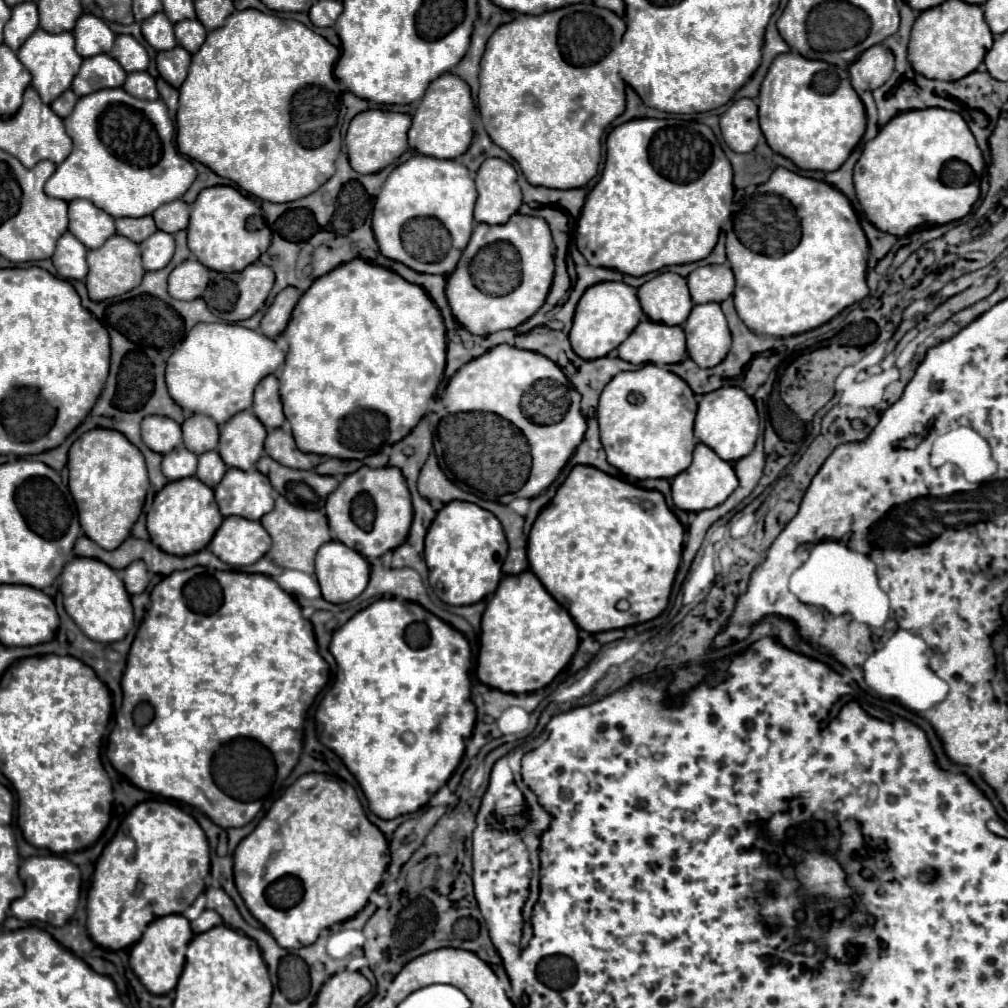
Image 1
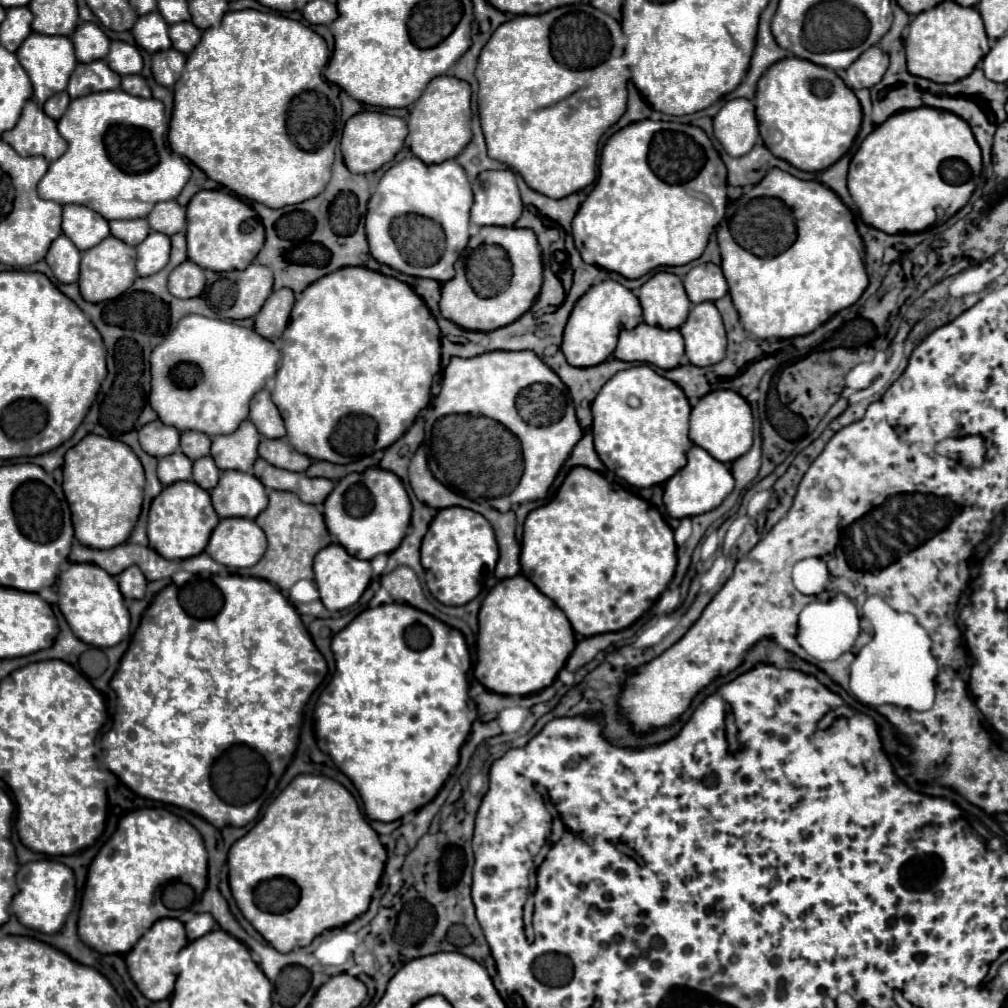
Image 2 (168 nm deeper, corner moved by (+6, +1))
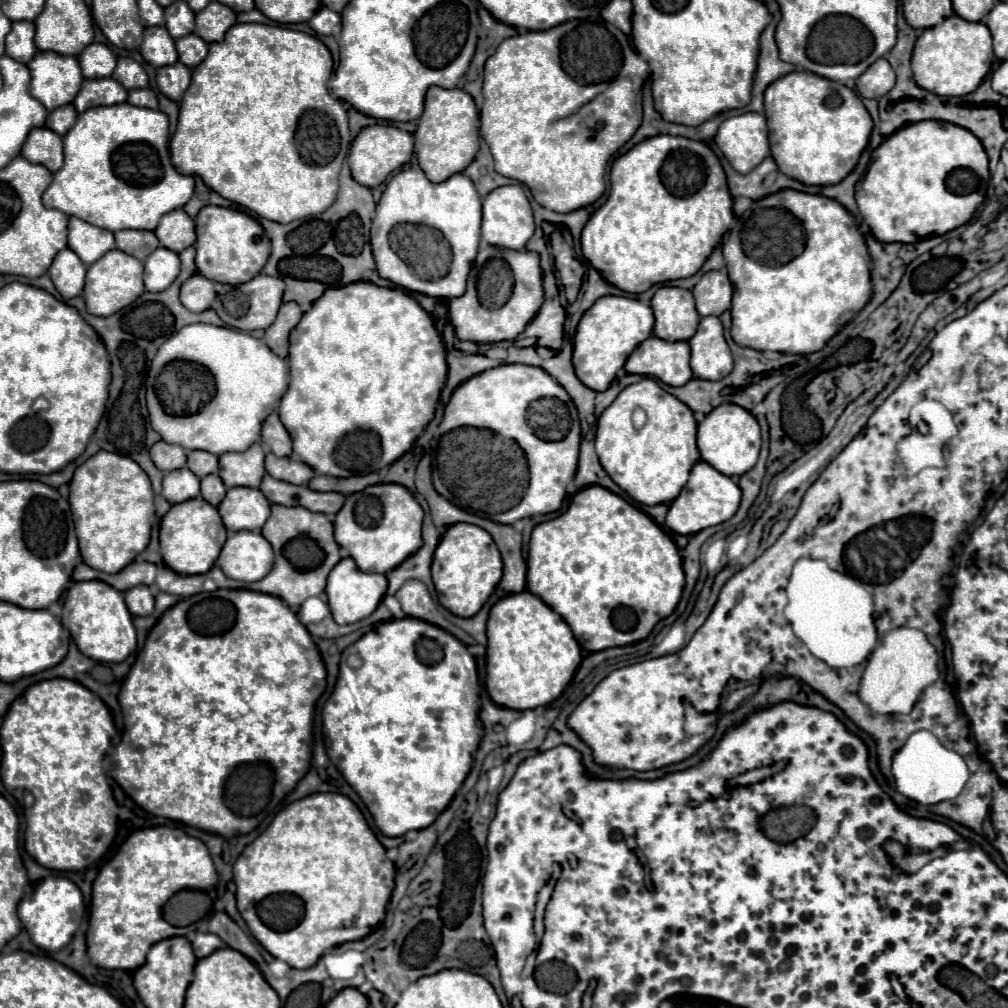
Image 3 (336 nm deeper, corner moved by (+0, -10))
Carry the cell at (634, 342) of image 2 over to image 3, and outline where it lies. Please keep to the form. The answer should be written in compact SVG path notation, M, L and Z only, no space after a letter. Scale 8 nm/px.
M656 336L644 340L626 360L628 374L654 376L668 386L682 386L692 380L688 342L666 342Z

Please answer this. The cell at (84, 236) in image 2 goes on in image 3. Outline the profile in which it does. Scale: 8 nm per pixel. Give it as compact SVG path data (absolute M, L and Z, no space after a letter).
M72 216L68 224L68 248L74 250L86 266L90 266L94 260L116 248L114 234Z

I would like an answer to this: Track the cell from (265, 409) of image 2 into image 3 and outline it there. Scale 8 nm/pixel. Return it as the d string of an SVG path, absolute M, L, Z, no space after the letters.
M272 414L264 420L262 442L276 456L290 456L292 454L292 440L290 440L284 424L280 422L280 418L276 414Z

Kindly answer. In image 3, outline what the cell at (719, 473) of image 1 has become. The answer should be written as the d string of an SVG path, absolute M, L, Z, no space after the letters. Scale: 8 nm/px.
M700 460L692 468L686 488L682 488L680 496L670 504L670 510L668 510L668 516L666 516L666 526L676 534L692 536L692 534L696 534L696 532L700 532L708 526L722 524L722 522L730 520L730 516L734 516L734 512L738 510L740 496L742 496L742 492L732 478L720 474L710 464Z

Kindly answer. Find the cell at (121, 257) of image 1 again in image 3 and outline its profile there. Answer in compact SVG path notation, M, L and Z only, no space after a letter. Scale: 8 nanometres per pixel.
M110 250L106 256L102 256L98 262L94 262L86 272L86 288L84 288L84 300L86 308L94 316L110 316L126 306L130 306L142 292L144 266L134 256L122 252L122 250Z

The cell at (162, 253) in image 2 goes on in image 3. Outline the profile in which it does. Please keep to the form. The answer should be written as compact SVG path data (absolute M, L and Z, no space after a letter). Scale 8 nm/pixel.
M156 248L144 262L144 284L148 292L166 290L180 272L180 258L168 248Z

